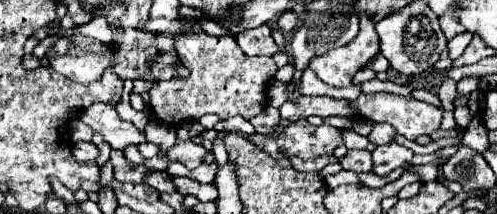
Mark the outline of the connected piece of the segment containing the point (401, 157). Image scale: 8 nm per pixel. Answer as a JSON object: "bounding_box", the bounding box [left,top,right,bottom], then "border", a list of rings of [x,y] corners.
{"bounding_box":[373,142,413,176],"border":[[[395,142],[377,146],[373,150],[373,172],[377,176],[387,176],[395,168],[407,166],[411,162],[411,158],[413,158],[413,150],[409,150],[405,146],[399,146]]]}

